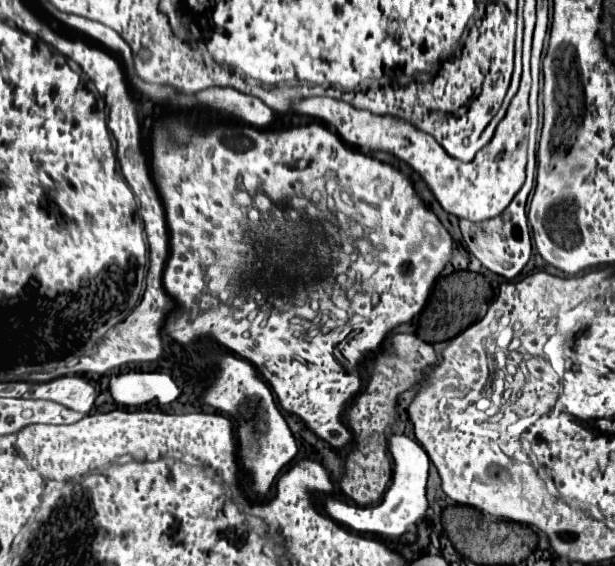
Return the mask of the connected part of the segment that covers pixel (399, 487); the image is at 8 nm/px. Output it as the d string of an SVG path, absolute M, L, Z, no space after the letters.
M392 434L388 440L388 450L394 460L394 470L392 470L392 486L385 492L382 502L376 506L358 508L334 496L324 496L324 510L332 520L360 534L402 536L410 526L418 524L426 516L426 510L428 510L426 480L428 480L428 464L430 464L426 450L416 440L404 434Z

